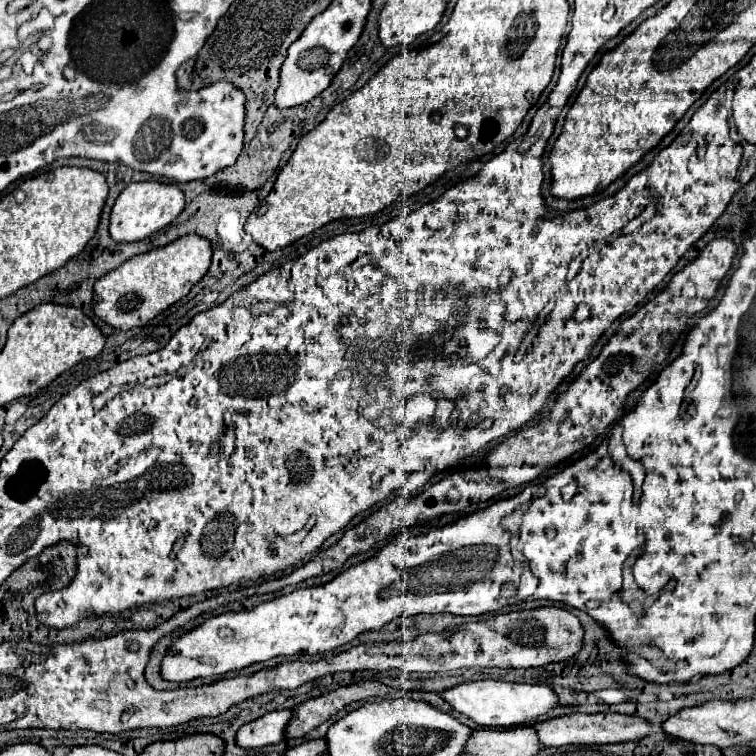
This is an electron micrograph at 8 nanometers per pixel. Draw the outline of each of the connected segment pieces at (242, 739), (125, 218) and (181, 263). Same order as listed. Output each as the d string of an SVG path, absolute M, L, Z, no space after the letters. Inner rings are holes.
M275 710L267 712L265 716L245 724L237 732L237 746L241 748L263 748L269 744L279 744L285 740L283 730L291 718L291 710Z
M157 180L131 182L117 198L111 210L109 232L115 242L139 242L171 224L185 208L185 194L177 184L165 184Z
M193 232L177 238L167 246L135 256L95 282L95 314L119 330L145 326L151 318L189 294L189 290L207 274L211 256L211 242Z

